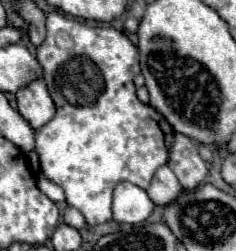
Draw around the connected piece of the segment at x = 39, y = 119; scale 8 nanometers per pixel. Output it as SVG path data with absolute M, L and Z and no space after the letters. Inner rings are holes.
M42 77L18 89L16 101L18 101L18 113L30 123L32 129L40 129L56 113L56 107L52 107L52 99L48 95L48 89Z

